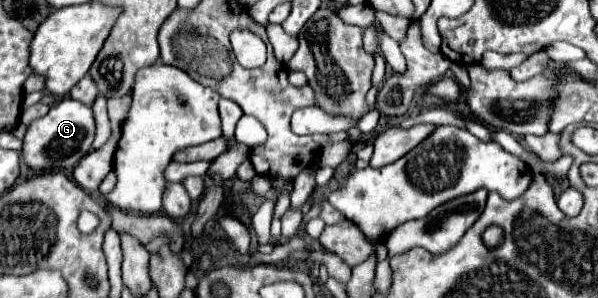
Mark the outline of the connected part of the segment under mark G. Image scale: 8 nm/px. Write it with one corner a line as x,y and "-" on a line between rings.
63,98
53,104
49,114
31,122
27,126
27,134
23,140
23,162
33,170
71,170
77,162
91,152
91,144
95,138
95,118
93,110
83,102
73,98

